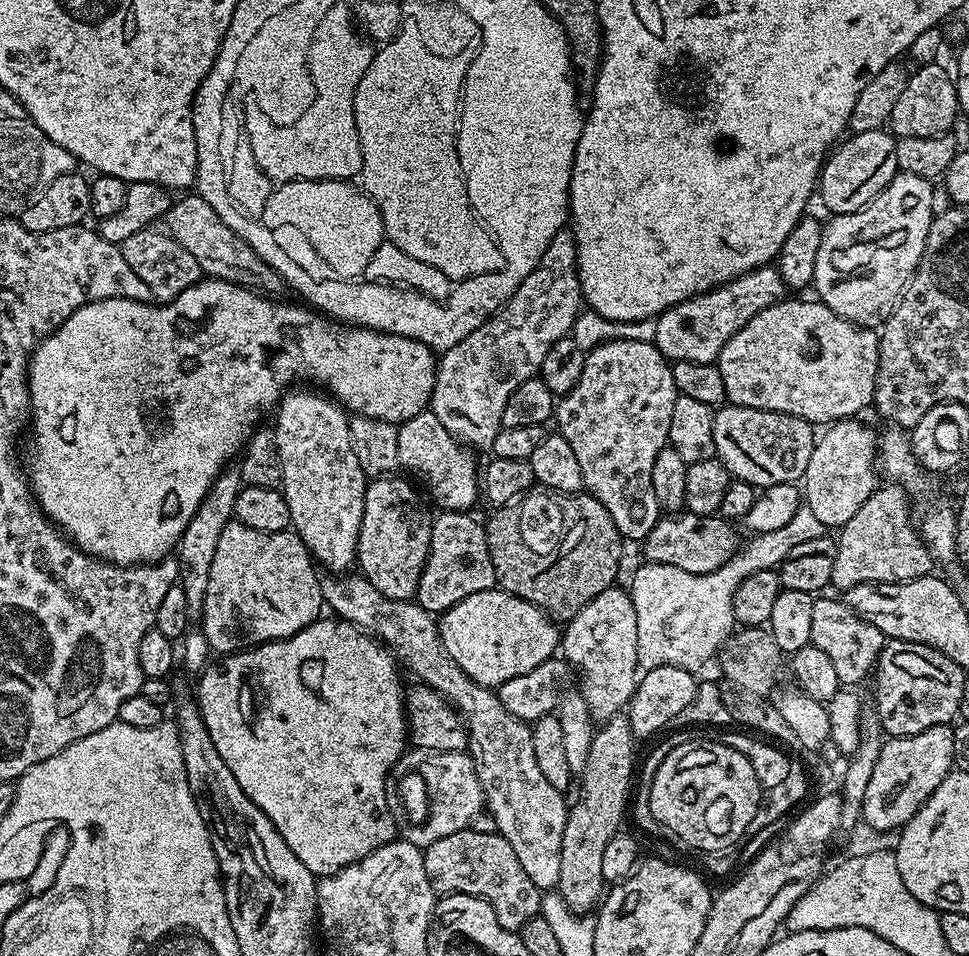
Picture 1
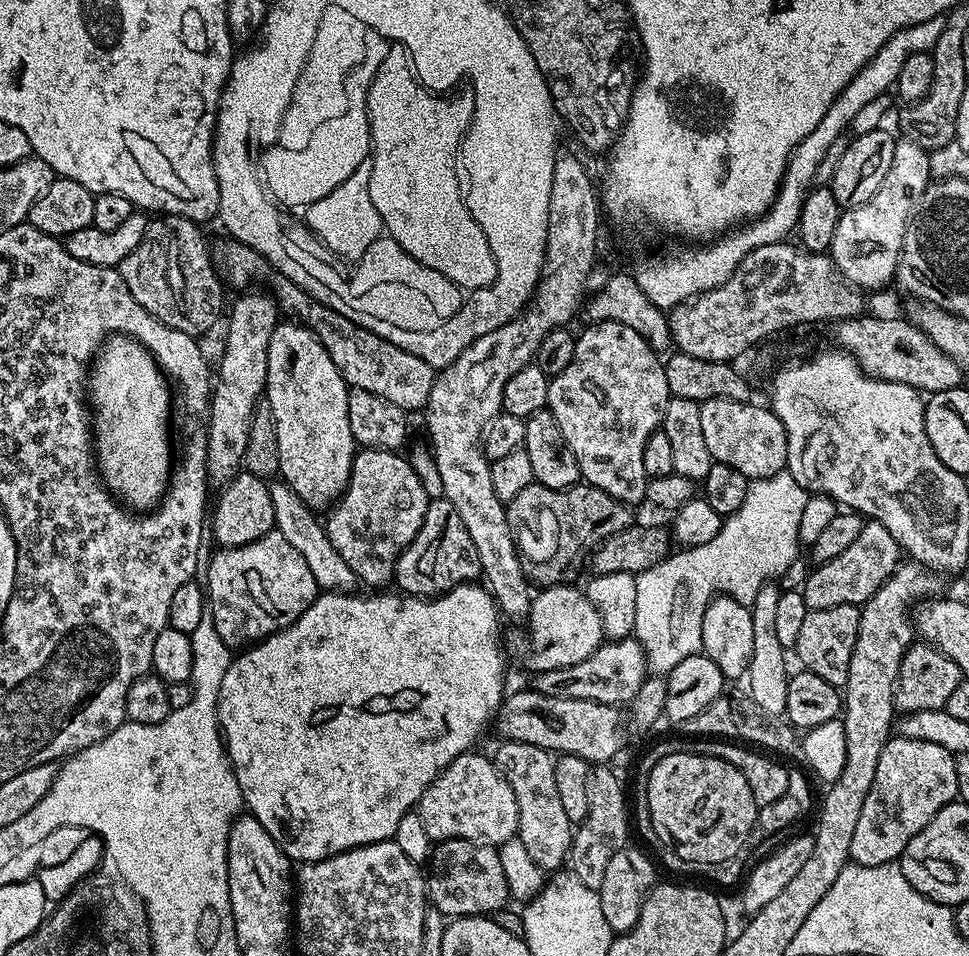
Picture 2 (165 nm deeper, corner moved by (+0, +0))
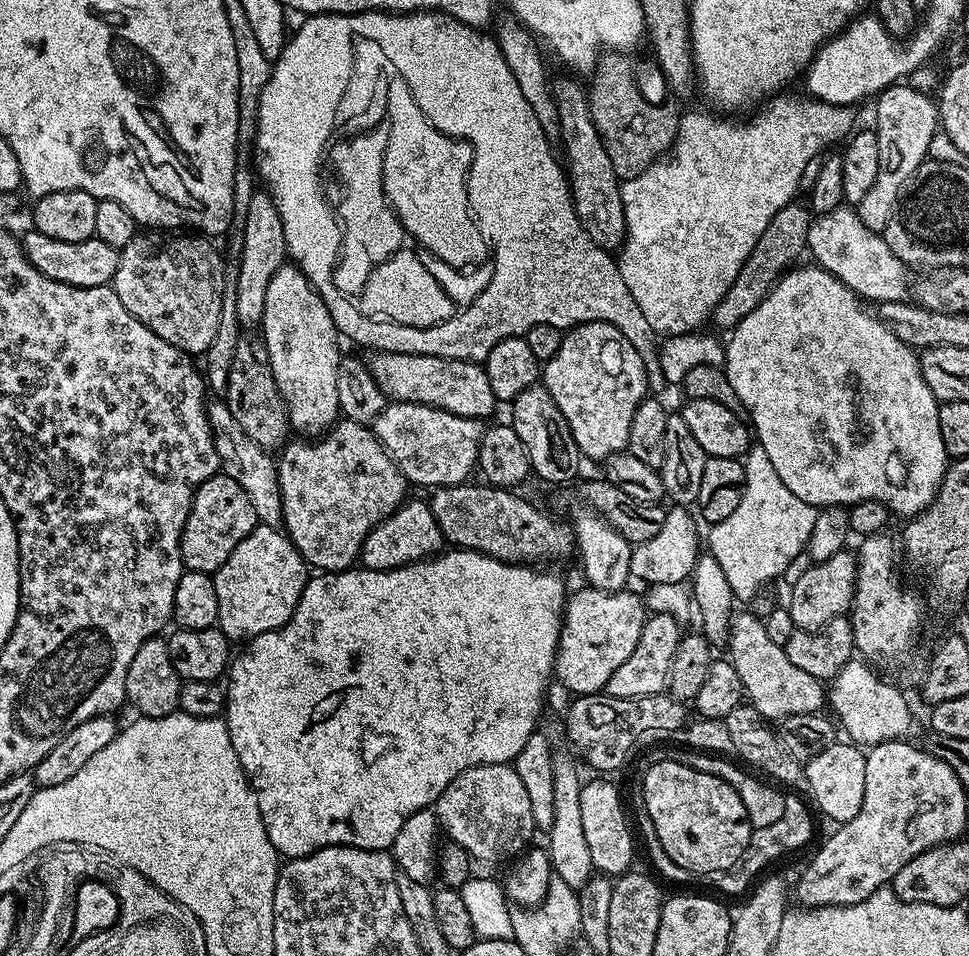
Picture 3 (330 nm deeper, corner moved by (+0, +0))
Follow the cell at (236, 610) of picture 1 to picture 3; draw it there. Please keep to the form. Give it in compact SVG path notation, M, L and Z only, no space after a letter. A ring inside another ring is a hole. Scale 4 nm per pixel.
M257 523L256 528L250 530L250 534L246 534L246 538L242 538L242 542L238 542L238 546L234 546L230 558L226 558L226 562L222 562L222 566L212 576L214 594L218 594L216 624L232 642L236 642L236 640L247 642L270 630L280 628L294 614L294 610L302 598L304 585L308 583L309 579L309 565L305 564L304 559L300 556L300 551L294 547L287 535L280 528L271 528Z

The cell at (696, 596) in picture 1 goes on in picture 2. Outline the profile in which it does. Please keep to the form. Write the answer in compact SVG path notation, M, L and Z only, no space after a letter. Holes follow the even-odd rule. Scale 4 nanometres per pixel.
M786 470L770 478L753 480L746 490L742 506L721 523L718 534L714 534L710 542L676 550L680 552L673 551L662 562L650 566L650 570L635 573L638 594L634 609L634 638L642 646L649 673L666 674L674 670L682 658L701 655L703 615L714 596L732 596L738 603L751 606L764 584L775 581L790 562L798 559L799 552L796 551L802 548L798 528L809 497L808 489L798 486Z

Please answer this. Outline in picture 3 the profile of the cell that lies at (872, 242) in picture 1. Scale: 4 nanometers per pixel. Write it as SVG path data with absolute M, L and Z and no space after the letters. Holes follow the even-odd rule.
M908 82L892 84L885 88L879 96L875 97L876 125L874 131L878 138L878 178L874 178L874 186L862 197L862 202L855 204L858 215L862 222L871 232L883 233L884 227L890 222L890 214L894 214L896 203L900 197L900 191L904 189L904 183L918 170L918 166L929 159L932 148L932 139L938 136L938 104L924 92L911 88Z

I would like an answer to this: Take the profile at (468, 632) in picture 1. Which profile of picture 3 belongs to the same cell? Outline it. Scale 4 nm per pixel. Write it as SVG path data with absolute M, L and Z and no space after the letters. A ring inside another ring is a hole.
M581 586L567 597L560 622L560 640L556 644L555 679L561 680L576 696L595 696L603 693L610 674L634 654L646 619L646 604L632 593L603 592Z

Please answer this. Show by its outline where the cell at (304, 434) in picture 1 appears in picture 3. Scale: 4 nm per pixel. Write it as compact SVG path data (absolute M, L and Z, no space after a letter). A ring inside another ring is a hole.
M285 262L280 269L270 278L270 286L266 289L266 306L259 322L259 327L264 328L262 339L268 357L270 370L274 374L274 382L284 399L288 411L288 423L296 428L301 437L319 438L336 423L341 415L338 402L338 366L342 359L340 352L341 337L334 326L334 318L330 318L330 310L326 310L326 302L314 290L314 286L302 274L302 270L291 262Z

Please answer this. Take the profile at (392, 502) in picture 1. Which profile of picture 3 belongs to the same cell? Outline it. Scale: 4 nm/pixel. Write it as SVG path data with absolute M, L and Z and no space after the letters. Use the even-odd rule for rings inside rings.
M340 418L319 438L294 440L279 449L276 466L283 531L300 551L305 564L313 569L321 573L349 571L359 561L360 548L370 530L404 503L404 491L409 491L410 485L367 424Z

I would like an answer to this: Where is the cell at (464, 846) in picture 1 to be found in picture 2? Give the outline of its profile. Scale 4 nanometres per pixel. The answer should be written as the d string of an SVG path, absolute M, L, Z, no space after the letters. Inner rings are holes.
M464 839L439 841L431 851L429 866L426 876L429 901L447 919L495 914L510 900L498 851L491 845Z

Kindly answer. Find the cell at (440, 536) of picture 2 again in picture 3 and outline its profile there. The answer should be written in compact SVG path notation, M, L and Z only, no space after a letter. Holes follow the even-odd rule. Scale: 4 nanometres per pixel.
M408 498L382 522L373 526L360 548L359 563L375 572L385 572L412 564L416 560L427 560L428 557L437 555L445 544L444 535L442 530L438 530L438 522L429 501Z

